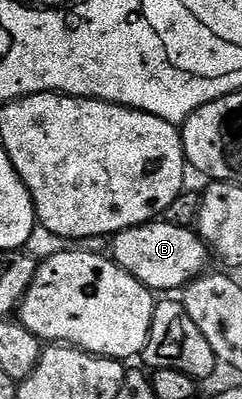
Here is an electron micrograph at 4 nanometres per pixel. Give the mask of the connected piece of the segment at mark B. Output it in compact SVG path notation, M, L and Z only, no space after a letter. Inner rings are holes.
M164 221L144 223L112 236L113 262L119 264L131 277L154 293L177 293L206 274L205 267L211 260L211 252L196 230ZM177 291L177 292L173 292Z

